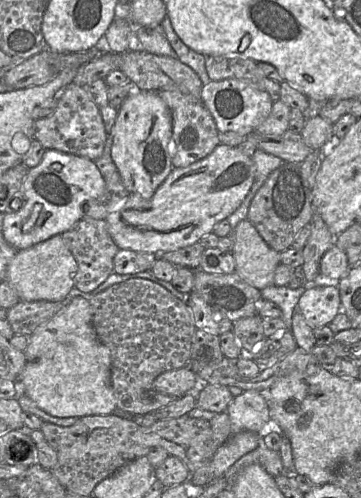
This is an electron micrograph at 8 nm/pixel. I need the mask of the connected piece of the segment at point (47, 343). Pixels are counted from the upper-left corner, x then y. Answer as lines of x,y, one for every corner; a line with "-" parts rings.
76,296
58,314
40,325
24,351
24,392
40,409
61,418
110,415
117,409
111,385
111,355
99,340
89,301

